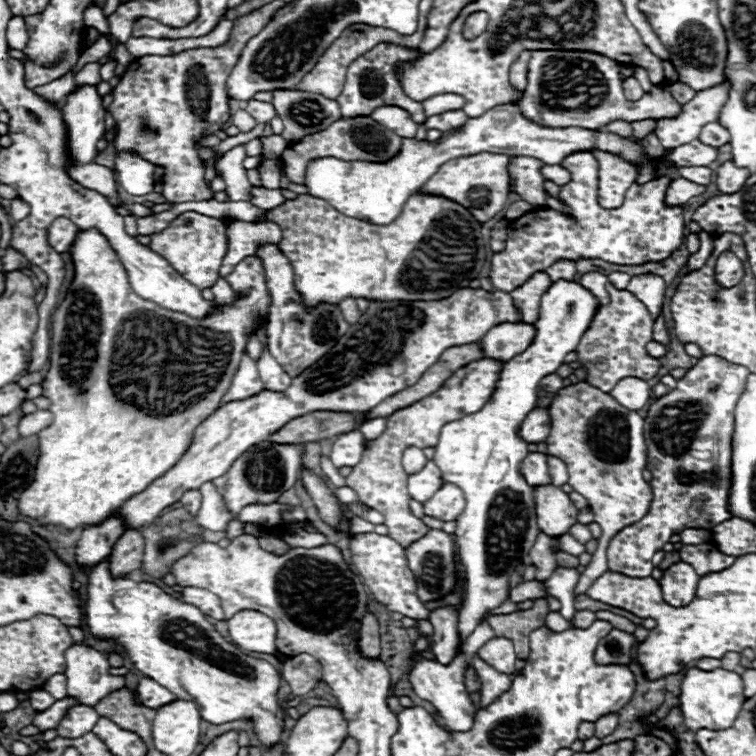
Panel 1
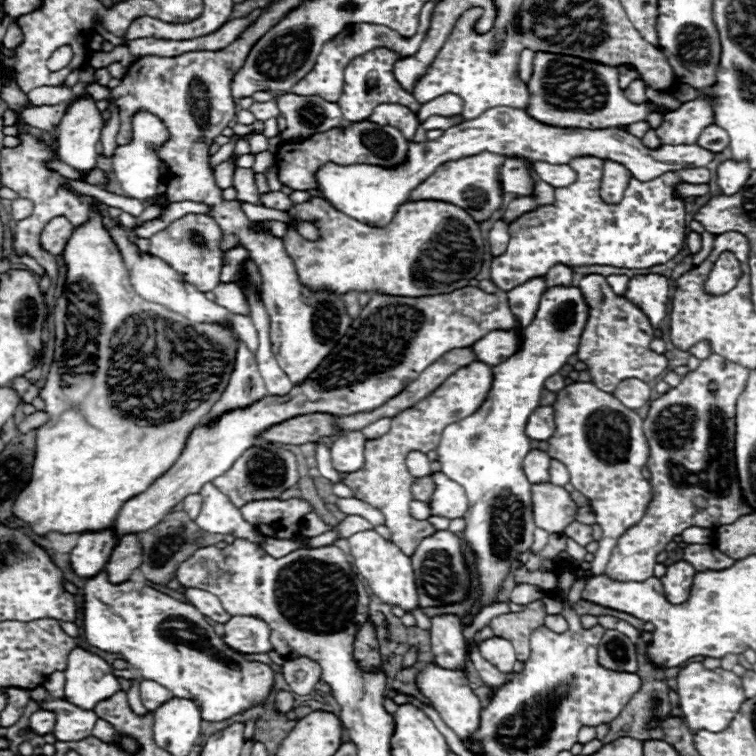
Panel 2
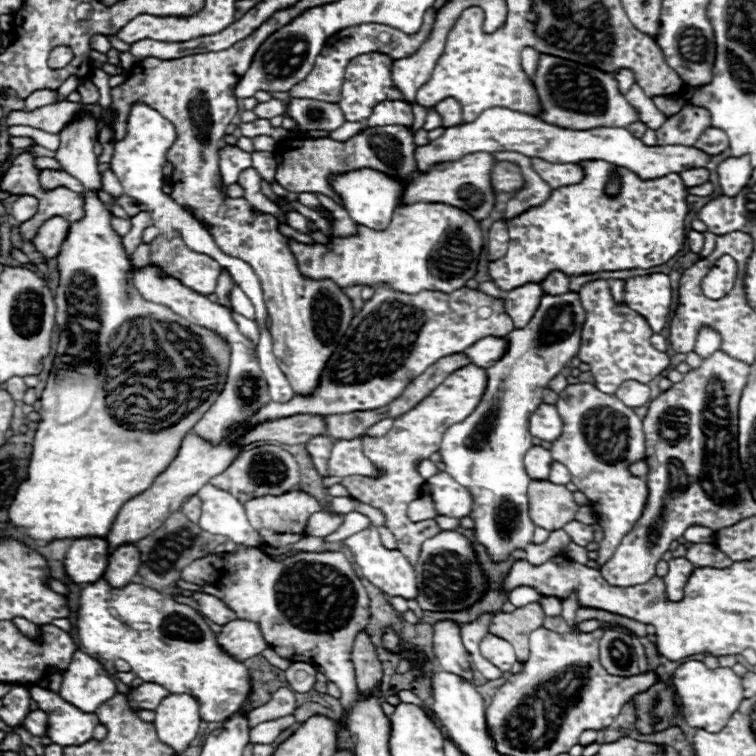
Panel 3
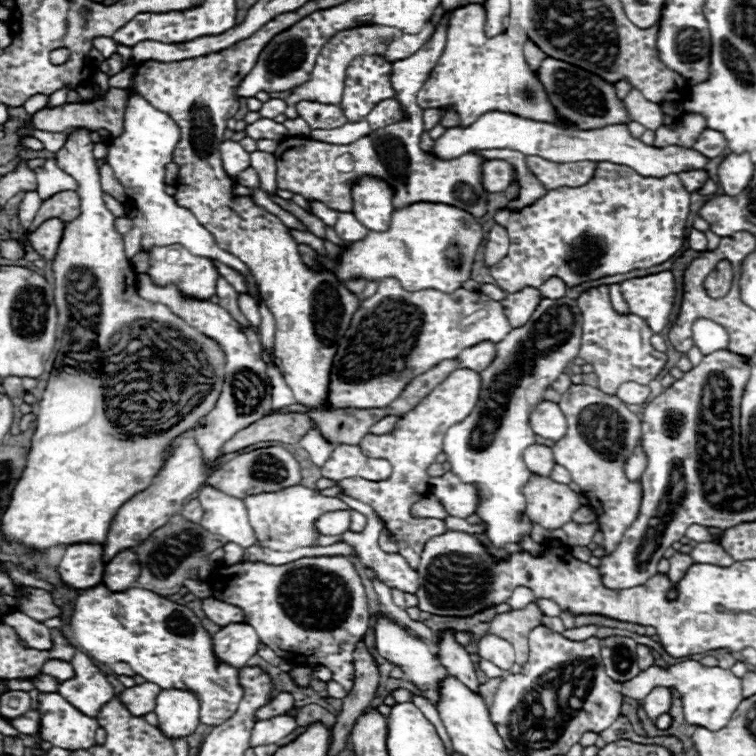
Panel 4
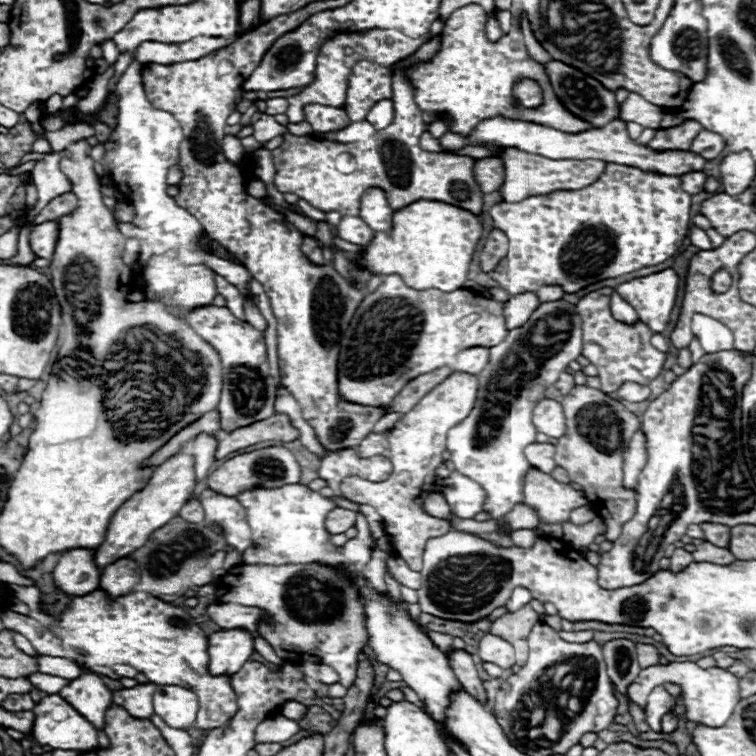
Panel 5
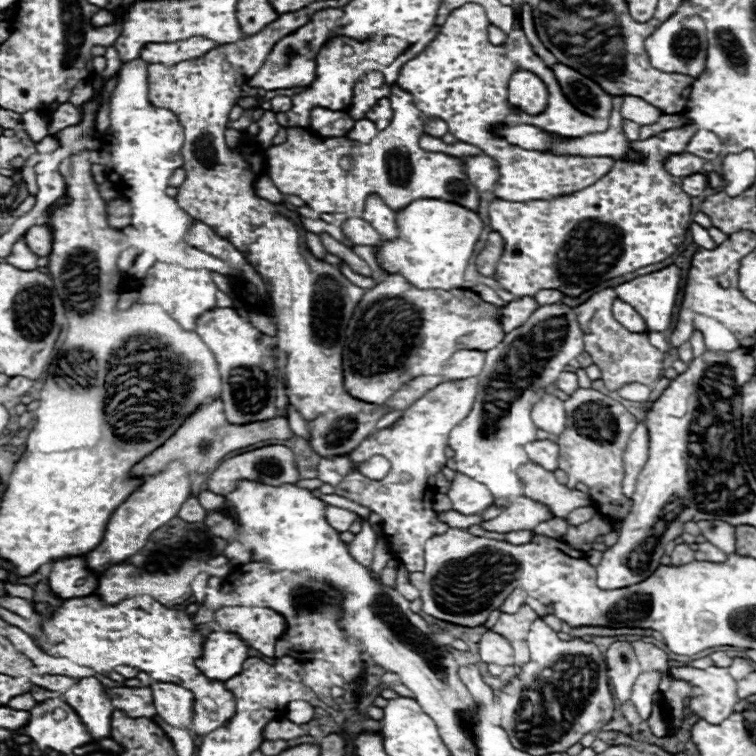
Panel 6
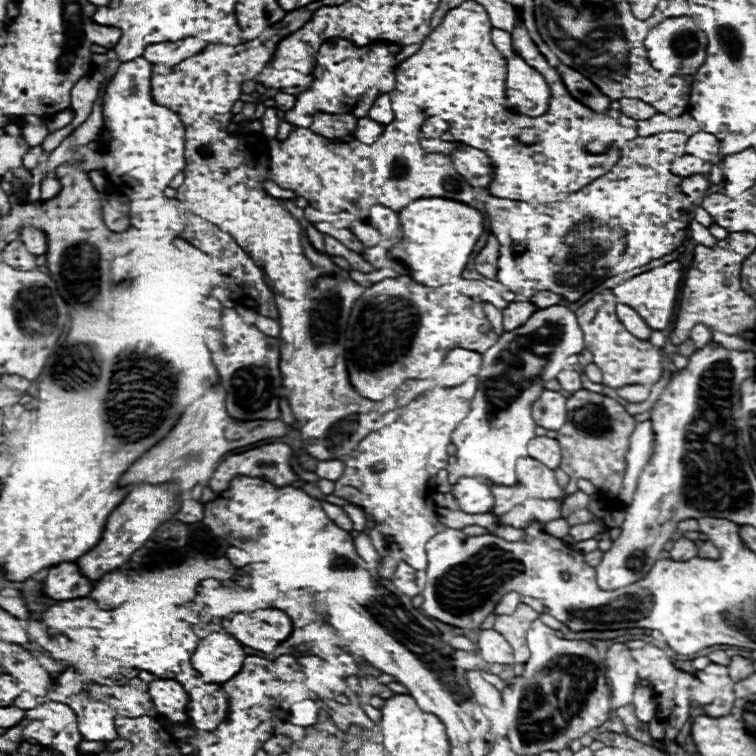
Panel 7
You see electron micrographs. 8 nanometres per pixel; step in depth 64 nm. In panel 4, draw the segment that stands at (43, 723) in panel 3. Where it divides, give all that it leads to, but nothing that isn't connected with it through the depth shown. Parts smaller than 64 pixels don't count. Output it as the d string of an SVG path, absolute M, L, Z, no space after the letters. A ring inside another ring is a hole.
M30 710L22 718L12 720L12 726L18 732L22 732L22 734L38 734L38 728L40 728L40 712L38 710Z

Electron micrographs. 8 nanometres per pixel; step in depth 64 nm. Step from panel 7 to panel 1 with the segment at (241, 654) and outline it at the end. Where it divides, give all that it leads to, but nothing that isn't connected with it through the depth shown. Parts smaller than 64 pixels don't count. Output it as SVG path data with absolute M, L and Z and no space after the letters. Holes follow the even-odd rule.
M242 610L228 620L230 642L250 650L276 654L276 624L258 610Z

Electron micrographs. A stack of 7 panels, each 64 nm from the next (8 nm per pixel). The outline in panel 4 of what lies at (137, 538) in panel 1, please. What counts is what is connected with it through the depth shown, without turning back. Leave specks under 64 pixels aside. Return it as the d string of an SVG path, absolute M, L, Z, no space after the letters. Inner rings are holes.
M134 550L118 552L118 556L114 556L110 564L106 564L102 582L114 592L122 592L136 584L138 574L140 574L140 564Z

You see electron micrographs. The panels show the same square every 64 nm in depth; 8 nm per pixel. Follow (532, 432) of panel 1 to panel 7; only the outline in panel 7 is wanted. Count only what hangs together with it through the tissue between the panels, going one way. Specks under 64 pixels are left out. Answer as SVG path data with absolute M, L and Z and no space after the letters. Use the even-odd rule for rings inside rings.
M544 390L532 406L532 418L538 426L558 432L566 422L566 398L558 392Z

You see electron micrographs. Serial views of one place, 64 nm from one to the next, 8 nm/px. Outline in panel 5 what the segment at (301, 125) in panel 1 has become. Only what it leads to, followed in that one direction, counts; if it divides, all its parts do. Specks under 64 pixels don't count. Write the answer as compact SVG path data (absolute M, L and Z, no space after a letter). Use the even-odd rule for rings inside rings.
M306 104L304 116L314 132L332 132L350 124L342 108L330 108L322 104Z

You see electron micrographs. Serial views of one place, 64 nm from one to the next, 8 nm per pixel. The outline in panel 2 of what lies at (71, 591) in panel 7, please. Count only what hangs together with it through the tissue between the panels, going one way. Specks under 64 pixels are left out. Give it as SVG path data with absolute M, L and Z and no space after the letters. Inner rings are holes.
M114 526L102 532L84 532L78 538L78 544L70 552L70 564L80 578L96 576L108 562L112 548L116 546Z

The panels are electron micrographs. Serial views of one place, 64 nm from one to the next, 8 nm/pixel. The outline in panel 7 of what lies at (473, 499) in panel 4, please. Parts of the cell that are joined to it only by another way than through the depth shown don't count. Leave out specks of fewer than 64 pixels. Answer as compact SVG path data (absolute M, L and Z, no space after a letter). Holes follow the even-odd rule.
M460 478L452 488L452 496L466 514L484 514L494 506L492 490L474 478Z

